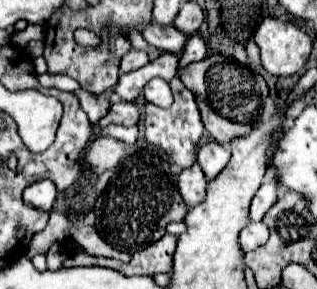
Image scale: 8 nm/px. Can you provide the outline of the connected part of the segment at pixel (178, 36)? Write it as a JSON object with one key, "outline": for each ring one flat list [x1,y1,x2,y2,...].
{"outline":[[153,20,149,24,145,24,141,28,141,32,143,32,143,38,147,40,149,46,155,46,163,52,175,52,177,54,183,50,185,40,187,40,187,36,181,34,173,24,157,26]]}

